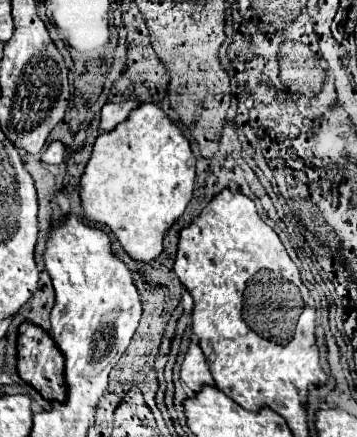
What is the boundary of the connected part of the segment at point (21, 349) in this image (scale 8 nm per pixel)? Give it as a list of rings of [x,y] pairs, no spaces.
[[[23,321],[17,331],[17,373],[19,377],[35,387],[43,399],[61,401],[65,397],[65,379],[63,379],[63,357],[55,341],[41,327]]]

